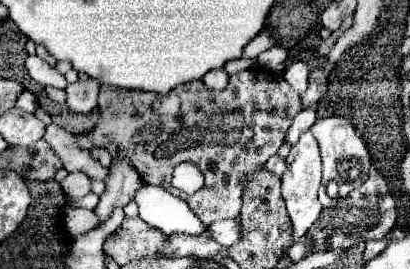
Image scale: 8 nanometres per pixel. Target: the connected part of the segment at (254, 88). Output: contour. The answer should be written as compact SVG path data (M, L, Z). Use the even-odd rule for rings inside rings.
M266 70L234 74L230 76L230 84L220 92L208 90L202 80L196 80L174 88L170 94L146 94L142 90L122 90L102 84L98 104L100 122L92 132L76 136L78 144L84 150L92 150L104 146L104 140L108 138L114 140L118 148L122 146L146 184L162 186L186 200L206 226L218 220L238 218L244 184L248 182L248 176L260 170L282 146L294 116L302 110L300 94L296 94L286 80ZM172 98L178 104L174 108L168 106ZM158 146L168 148L170 154L154 158ZM184 160L196 162L206 176L206 186L190 196L170 184L174 166Z

